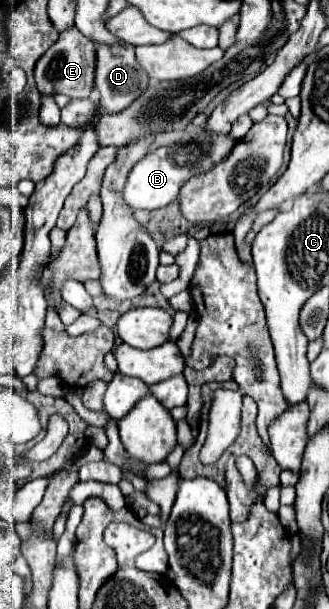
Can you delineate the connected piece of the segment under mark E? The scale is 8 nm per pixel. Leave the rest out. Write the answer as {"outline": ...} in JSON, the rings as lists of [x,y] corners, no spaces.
{"outline":[[[75,26],[59,34],[59,40],[39,58],[35,66],[35,82],[41,94],[67,94],[71,98],[89,98],[95,84],[95,42],[79,34]]]}

